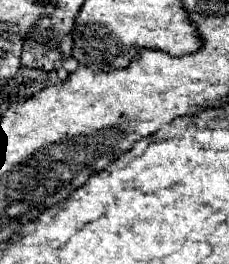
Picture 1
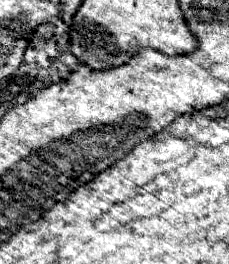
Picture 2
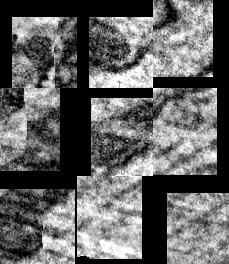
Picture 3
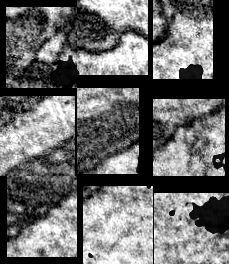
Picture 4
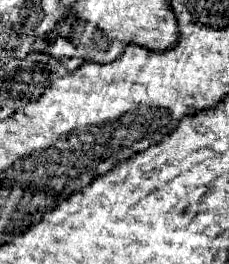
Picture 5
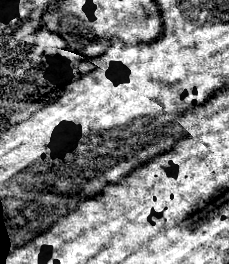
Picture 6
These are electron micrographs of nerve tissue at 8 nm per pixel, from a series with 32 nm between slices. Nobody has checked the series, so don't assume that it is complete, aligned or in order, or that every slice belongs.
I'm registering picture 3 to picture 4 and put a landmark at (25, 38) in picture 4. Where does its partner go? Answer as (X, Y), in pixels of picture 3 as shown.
(32, 63)

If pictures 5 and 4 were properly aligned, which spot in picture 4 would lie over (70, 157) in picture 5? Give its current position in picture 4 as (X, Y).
(68, 165)

